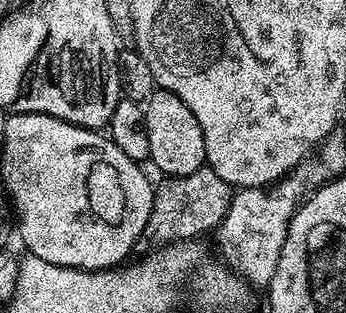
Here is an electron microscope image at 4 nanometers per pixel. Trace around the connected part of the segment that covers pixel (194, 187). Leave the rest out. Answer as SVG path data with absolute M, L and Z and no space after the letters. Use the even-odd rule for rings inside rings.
M206 164L192 174L166 177L161 182L155 188L153 210L146 231L157 246L191 242L209 230L218 229L235 193L231 185Z

